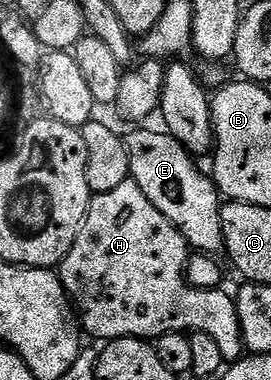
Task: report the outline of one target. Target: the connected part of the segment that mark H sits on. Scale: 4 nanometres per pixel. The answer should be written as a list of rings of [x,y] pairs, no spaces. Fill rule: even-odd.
[[[135,181],[120,183],[116,191],[93,194],[86,222],[80,227],[76,243],[72,243],[60,266],[62,285],[80,318],[85,336],[99,337],[102,343],[109,343],[121,337],[157,339],[165,333],[203,333],[218,344],[223,362],[241,359],[244,346],[237,300],[231,294],[229,297],[225,288],[197,289],[187,283],[186,262],[191,256],[192,250],[184,235],[180,235],[180,231],[156,211],[148,195],[140,191]]]

